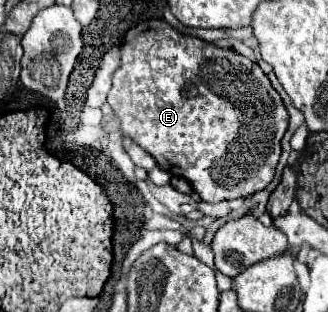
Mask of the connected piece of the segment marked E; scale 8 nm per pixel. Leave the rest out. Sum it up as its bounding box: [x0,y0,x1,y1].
[108,20,288,204]

